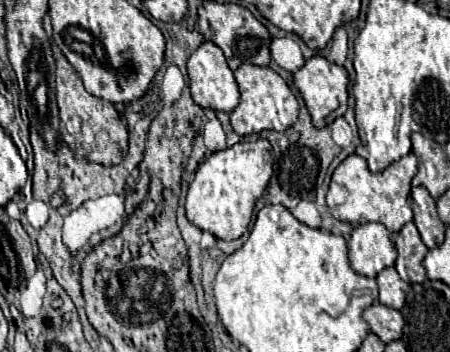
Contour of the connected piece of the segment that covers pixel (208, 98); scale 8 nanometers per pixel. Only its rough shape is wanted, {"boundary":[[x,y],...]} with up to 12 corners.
{"boundary":[[204,42],[188,58],[192,100],[228,114],[240,102],[222,50]]}

